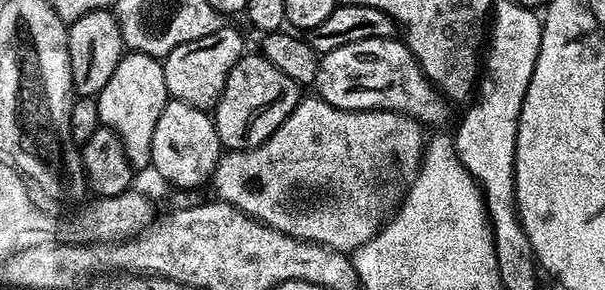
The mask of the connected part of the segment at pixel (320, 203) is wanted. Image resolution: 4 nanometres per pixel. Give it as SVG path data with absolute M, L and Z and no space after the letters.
M318 94L304 95L300 99L299 105L293 110L293 114L289 114L289 118L285 118L285 122L281 122L281 126L277 126L277 130L273 130L273 134L269 134L269 138L265 138L265 142L261 142L261 146L241 150L240 152L224 151L219 157L209 184L210 187L215 187L215 192L219 195L216 197L222 203L232 204L234 208L241 210L245 215L260 220L263 224L268 224L270 228L277 230L281 234L289 234L298 240L312 240L314 244L324 244L325 247L332 248L334 252L350 254L375 237L380 228L391 219L395 209L406 198L411 183L417 178L419 167L423 161L423 149L425 147L425 135L423 136L423 132L425 132L424 125L403 112L384 112L382 110L346 112L340 108L334 108Z

